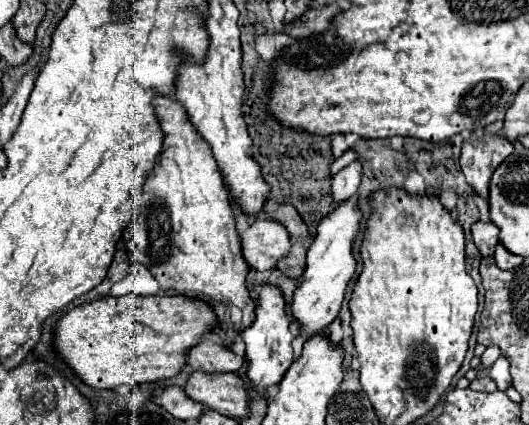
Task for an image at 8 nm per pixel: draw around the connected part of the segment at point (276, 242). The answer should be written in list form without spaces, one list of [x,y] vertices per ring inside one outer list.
[[[256,219],[242,235],[242,253],[256,271],[270,271],[290,253],[290,233],[274,219]]]

